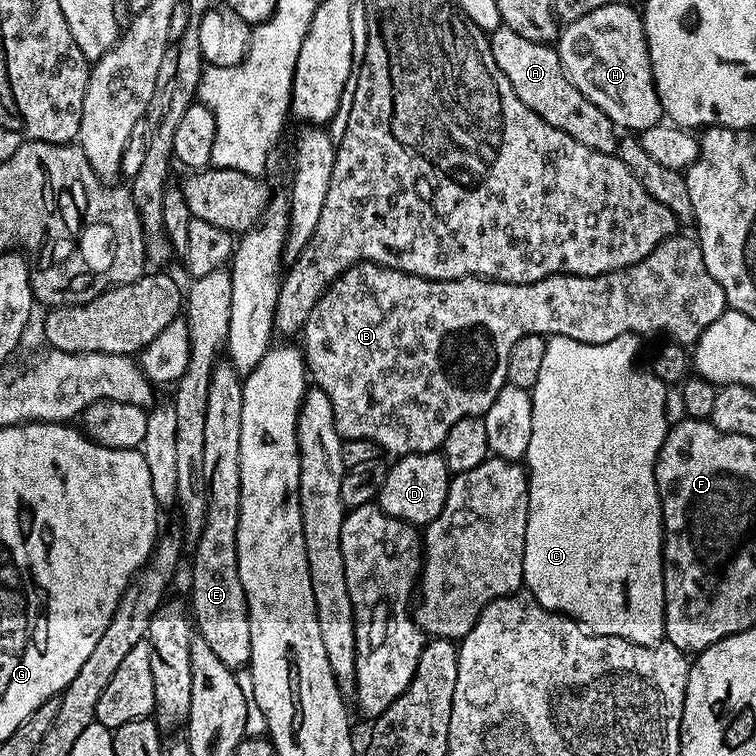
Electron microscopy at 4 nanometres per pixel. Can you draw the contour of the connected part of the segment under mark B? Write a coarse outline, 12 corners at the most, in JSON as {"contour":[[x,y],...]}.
{"contour":[[691,235],[605,276],[361,262],[310,310],[338,434],[393,457],[483,417],[531,332],[601,344],[726,311]]}

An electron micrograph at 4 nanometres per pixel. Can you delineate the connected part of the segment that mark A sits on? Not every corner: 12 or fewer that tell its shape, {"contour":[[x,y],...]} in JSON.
{"contour":[[503,26],[494,62],[514,94],[590,150],[618,129],[566,78],[552,44]]}

